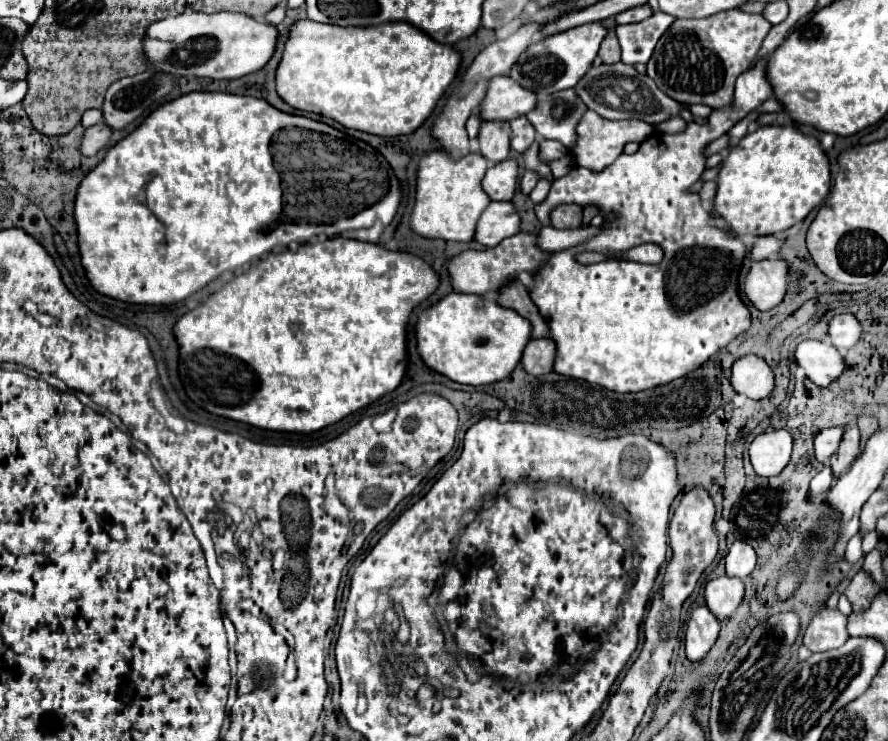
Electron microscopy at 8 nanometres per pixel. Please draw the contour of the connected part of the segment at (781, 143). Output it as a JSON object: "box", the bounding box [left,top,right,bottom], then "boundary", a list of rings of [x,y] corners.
{"box":[715,125,829,235],"boundary":[[[761,125],[755,133],[747,133],[739,145],[735,143],[723,161],[717,177],[715,211],[719,211],[737,235],[775,235],[803,221],[829,195],[829,189],[829,157],[813,135],[801,133],[795,125]]]}

